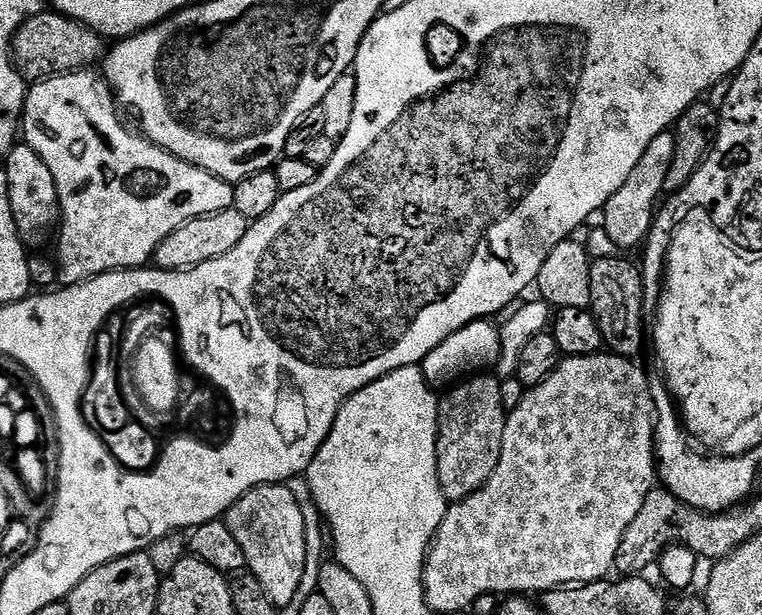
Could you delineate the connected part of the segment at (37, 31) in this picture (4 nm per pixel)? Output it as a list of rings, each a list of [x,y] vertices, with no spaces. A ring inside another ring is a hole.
[[[45,10],[30,18],[12,38],[12,62],[25,82],[95,69],[105,52],[105,37],[99,36],[90,26],[55,10]]]

